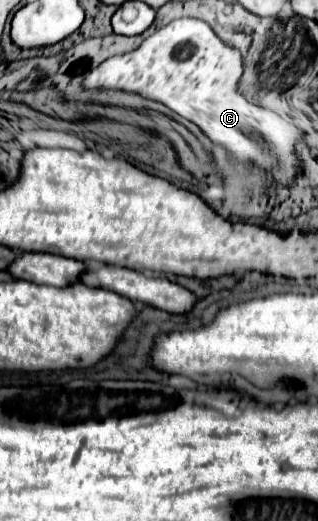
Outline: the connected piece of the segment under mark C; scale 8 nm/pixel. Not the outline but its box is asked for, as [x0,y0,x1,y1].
[85,18,299,184]

